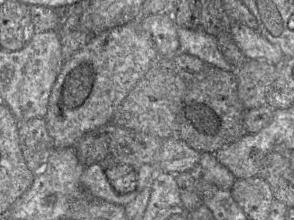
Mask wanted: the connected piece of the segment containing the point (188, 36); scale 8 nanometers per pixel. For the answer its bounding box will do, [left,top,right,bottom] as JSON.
[177,26,234,71]

